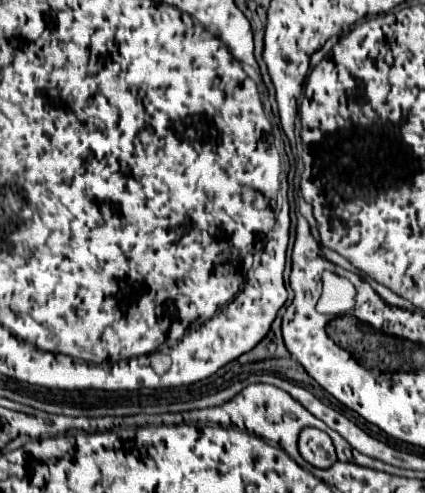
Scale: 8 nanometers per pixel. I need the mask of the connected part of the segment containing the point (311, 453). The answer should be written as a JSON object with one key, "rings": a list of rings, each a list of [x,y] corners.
{"rings":[[[312,427],[302,429],[298,439],[298,449],[304,461],[308,461],[316,468],[326,469],[336,463],[332,439],[320,429],[312,429]]]}

